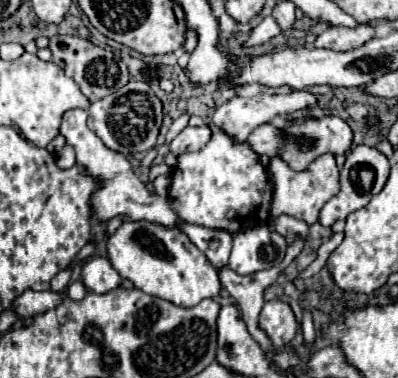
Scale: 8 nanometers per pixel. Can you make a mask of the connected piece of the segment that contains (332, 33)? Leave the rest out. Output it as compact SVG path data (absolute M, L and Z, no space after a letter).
M358 24L356 28L344 28L344 26L330 26L326 32L322 32L314 46L316 48L330 48L330 50L354 50L362 46L364 42L374 38L374 28L370 24Z

